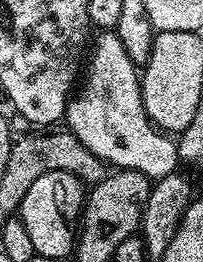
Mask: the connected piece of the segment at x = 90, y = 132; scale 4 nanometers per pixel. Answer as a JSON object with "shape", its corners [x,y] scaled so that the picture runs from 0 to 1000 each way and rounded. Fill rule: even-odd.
{"shape":[[[507,122],[483,141],[448,240],[429,252],[409,347],[394,359],[384,347],[330,393],[325,492],[517,626],[547,630],[552,618],[552,637],[670,649],[749,687],[867,660],[887,630],[882,561],[724,447],[675,244],[616,198],[616,168],[596,168],[562,122]]]}

